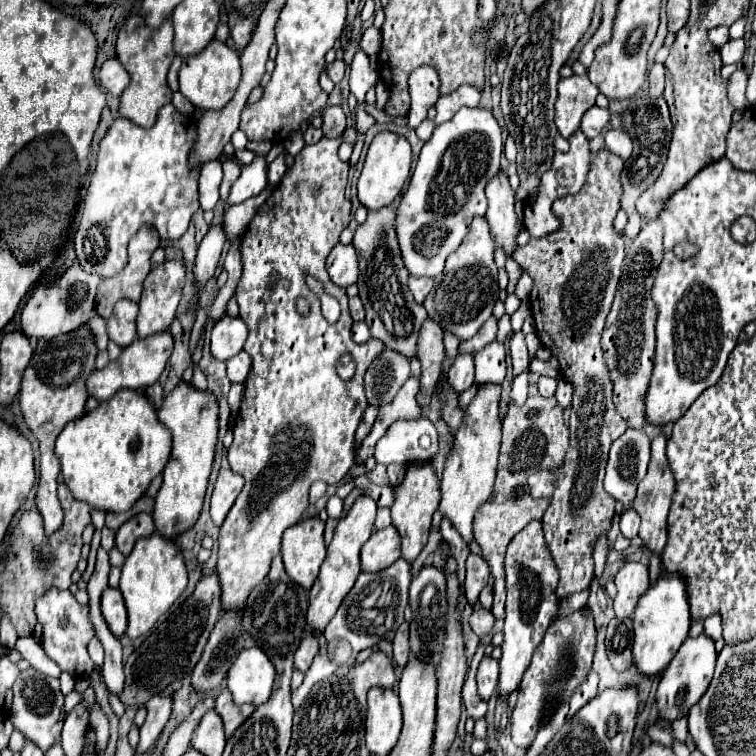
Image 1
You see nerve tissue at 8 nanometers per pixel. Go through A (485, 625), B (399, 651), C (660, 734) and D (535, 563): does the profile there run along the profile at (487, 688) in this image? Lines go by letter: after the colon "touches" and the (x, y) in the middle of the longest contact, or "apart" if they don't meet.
A: apart
B: apart
C: apart
D: touches (498, 676)

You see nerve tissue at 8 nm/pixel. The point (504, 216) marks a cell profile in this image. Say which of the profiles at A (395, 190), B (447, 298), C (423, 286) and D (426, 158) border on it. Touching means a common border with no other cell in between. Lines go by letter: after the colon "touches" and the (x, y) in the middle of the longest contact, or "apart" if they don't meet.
A: apart
B: touches (490, 230)
C: apart
D: touches (485, 193)

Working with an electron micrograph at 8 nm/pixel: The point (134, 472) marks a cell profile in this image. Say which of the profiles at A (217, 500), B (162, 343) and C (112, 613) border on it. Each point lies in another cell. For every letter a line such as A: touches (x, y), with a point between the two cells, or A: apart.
A: apart
B: touches (119, 390)
C: apart

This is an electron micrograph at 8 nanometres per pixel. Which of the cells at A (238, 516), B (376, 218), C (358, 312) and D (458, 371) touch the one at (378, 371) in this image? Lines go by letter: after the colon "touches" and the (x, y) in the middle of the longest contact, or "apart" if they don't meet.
A: touches (366, 371)
B: touches (398, 351)
C: apart
D: apart

